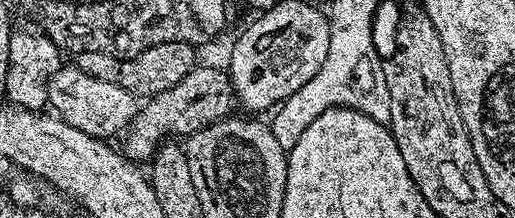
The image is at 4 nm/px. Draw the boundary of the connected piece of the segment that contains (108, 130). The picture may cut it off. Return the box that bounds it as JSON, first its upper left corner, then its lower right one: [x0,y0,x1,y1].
[48,67,138,139]

